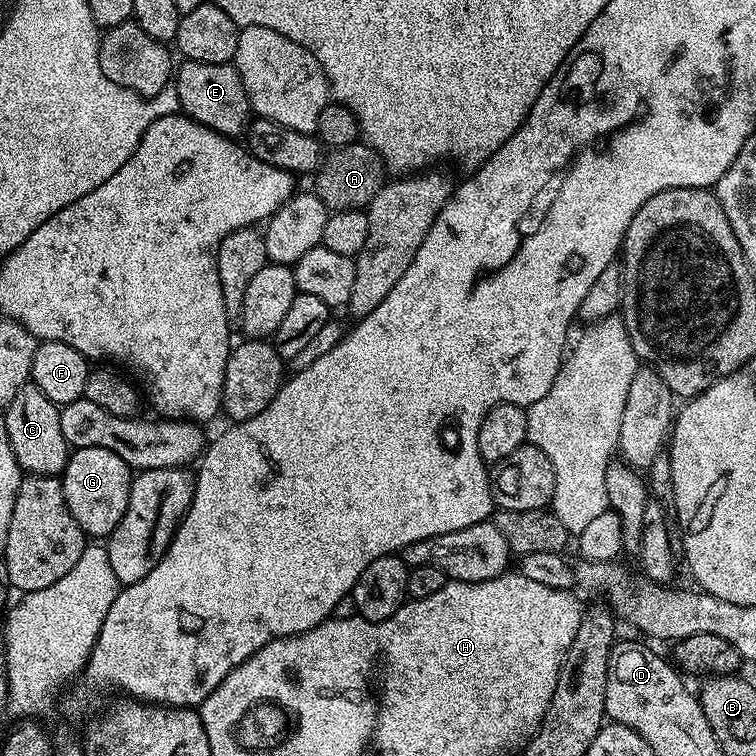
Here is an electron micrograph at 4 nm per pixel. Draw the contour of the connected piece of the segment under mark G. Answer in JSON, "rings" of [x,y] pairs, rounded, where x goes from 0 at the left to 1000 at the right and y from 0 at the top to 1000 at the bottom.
{"rings":[[[103,593],[91,602],[82,626],[87,669],[118,710],[142,712],[156,696],[172,659],[176,620],[156,601],[139,593]]]}

